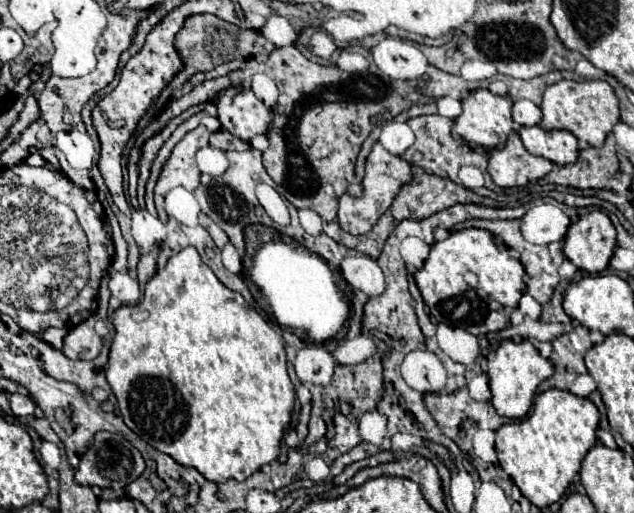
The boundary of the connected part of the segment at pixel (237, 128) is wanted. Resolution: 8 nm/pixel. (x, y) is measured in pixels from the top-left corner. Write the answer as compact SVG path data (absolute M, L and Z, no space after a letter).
M226 90L216 98L216 106L222 128L240 140L250 142L254 136L268 132L272 114L266 110L264 102L254 96L252 90Z

